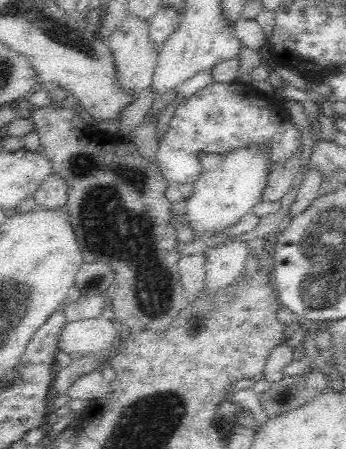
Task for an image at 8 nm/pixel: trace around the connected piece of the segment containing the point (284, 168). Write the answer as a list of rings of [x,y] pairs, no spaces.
[[[302,151],[294,153],[290,161],[275,165],[271,169],[268,181],[266,181],[266,188],[261,198],[262,202],[280,202],[284,195],[291,191],[294,179],[300,173],[301,157],[304,155]]]

